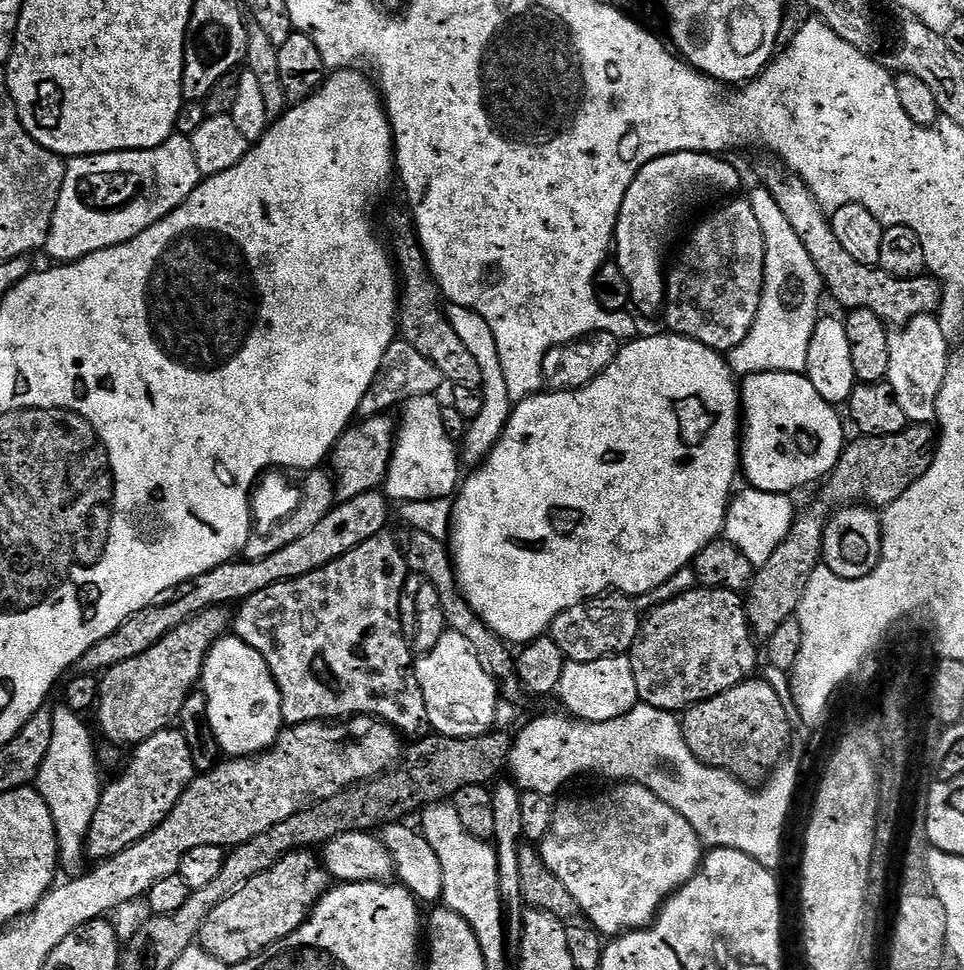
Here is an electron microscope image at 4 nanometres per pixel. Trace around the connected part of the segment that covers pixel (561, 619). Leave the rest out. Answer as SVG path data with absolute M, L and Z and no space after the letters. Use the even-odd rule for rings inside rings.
M605 594L597 596L594 600L584 600L578 606L570 606L570 610L562 610L558 618L554 618L550 629L550 636L558 644L558 649L568 662L598 662L598 658L607 656L622 656L631 653L634 642L640 633L641 613L636 613L636 608L631 599L619 594Z

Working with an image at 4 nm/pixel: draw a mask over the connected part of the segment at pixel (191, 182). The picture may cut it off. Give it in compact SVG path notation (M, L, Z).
M179 134L171 136L162 146L143 148L141 152L103 152L101 156L69 159L64 170L64 185L58 206L54 210L52 228L48 231L46 252L56 259L53 261L71 262L86 258L98 250L124 244L182 206L201 179L198 162L194 162L191 139Z

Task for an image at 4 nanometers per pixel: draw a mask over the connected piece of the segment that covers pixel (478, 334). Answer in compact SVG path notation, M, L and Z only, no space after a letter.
M448 304L445 307L445 316L451 328L462 341L462 346L473 355L482 373L481 392L483 394L481 413L469 423L468 431L460 446L461 463L468 468L476 468L484 463L485 458L492 452L493 446L501 437L502 430L509 420L514 402L509 398L505 375L502 373L501 358L498 357L498 346L494 339L494 332L487 325L486 320L473 308Z

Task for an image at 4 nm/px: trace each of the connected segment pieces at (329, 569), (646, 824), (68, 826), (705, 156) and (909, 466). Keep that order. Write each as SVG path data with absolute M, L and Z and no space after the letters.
M388 530L380 532L374 538L362 542L362 546L342 554L334 562L330 562L310 574L302 574L302 578L271 584L266 586L266 590L258 590L258 594L250 594L250 598L239 601L238 607L235 609L237 612L234 612L230 620L231 631L242 642L246 642L246 646L258 650L258 654L262 654L262 658L266 658L266 666L272 671L272 677L282 698L282 714L285 725L340 722L353 716L374 716L377 720L383 720L385 724L392 725L405 737L416 735L419 737L429 727L426 702L422 698L422 690L418 686L418 678L416 677L414 653L408 647L406 638L402 634L402 622L400 621L402 586L408 581L410 575L408 559L404 556L401 541L399 539L396 541L390 533L391 531Z
M631 782L613 783L597 796L559 801L554 822L550 822L550 830L538 847L542 862L546 862L558 882L574 894L574 902L578 902L587 923L604 938L647 928L664 907L665 900L696 875L702 859L702 845L694 826L690 826L678 810L666 806L649 788Z
M57 706L56 709L51 709L53 737L50 738L46 758L42 761L42 770L38 770L34 781L34 787L46 802L50 818L54 822L56 845L60 851L59 863L63 871L65 868L67 875L72 878L85 871L88 831L94 818L94 810L98 810L102 791L102 779L100 780L100 772L96 769L96 750L92 746L93 729L88 729L84 720L81 713L71 712L69 708Z
M711 152L666 154L662 158L654 158L654 162L646 162L646 166L638 170L634 182L630 182L630 190L626 190L626 198L622 198L622 210L616 223L614 262L622 274L626 274L626 282L630 282L631 307L641 317L661 315L666 283L664 259L688 211L711 196L728 198L739 193L736 191L740 188L740 176L735 166L724 160L727 159Z
M912 424L898 434L860 436L855 439L845 443L840 460L823 481L824 493L820 500L814 501L805 512L797 515L782 546L778 546L778 550L770 554L770 562L759 565L753 575L746 593L746 607L748 625L757 641L767 642L774 630L782 626L782 622L795 617L810 574L814 574L814 570L822 564L824 525L830 510L863 504L883 510L902 498L902 494L906 494L906 490L910 490L910 486L914 486L914 482L918 482L918 478L922 478L932 464L938 432L932 424Z

